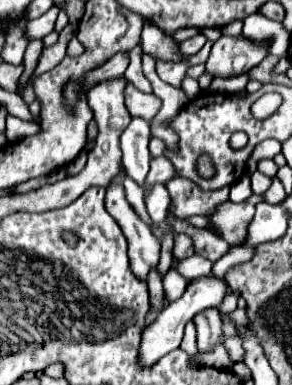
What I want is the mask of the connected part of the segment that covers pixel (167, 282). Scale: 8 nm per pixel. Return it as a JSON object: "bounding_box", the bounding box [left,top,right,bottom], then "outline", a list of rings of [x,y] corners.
{"bounding_box":[163,269,187,303],"outline":[[[169,269],[167,275],[165,275],[165,279],[163,279],[163,287],[165,287],[165,297],[167,297],[167,301],[173,303],[173,301],[177,301],[177,299],[185,293],[185,289],[187,289],[187,279],[185,279],[183,275],[179,275],[177,271]]]}

